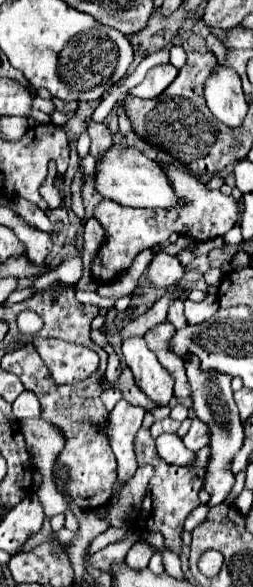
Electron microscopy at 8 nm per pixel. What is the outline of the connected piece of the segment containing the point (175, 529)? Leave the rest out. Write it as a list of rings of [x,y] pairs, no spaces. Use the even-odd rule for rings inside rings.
[[[147,412],[145,414],[145,420],[143,420],[143,426],[135,438],[135,454],[137,454],[137,462],[139,466],[145,466],[147,462],[155,466],[155,476],[151,478],[151,482],[147,484],[147,492],[143,496],[143,502],[141,502],[141,512],[137,516],[137,528],[139,530],[149,530],[149,532],[161,532],[163,538],[165,538],[165,546],[167,550],[175,552],[175,554],[181,554],[181,548],[183,548],[183,540],[181,540],[181,534],[183,534],[183,522],[185,522],[185,516],[199,506],[199,490],[203,488],[203,476],[205,476],[205,466],[207,466],[207,456],[209,456],[209,448],[201,448],[197,452],[197,456],[201,456],[201,474],[195,470],[195,468],[181,468],[181,466],[171,466],[167,464],[159,454],[157,454],[157,448],[155,448],[155,438],[149,434],[149,428],[153,424],[153,414]]]

